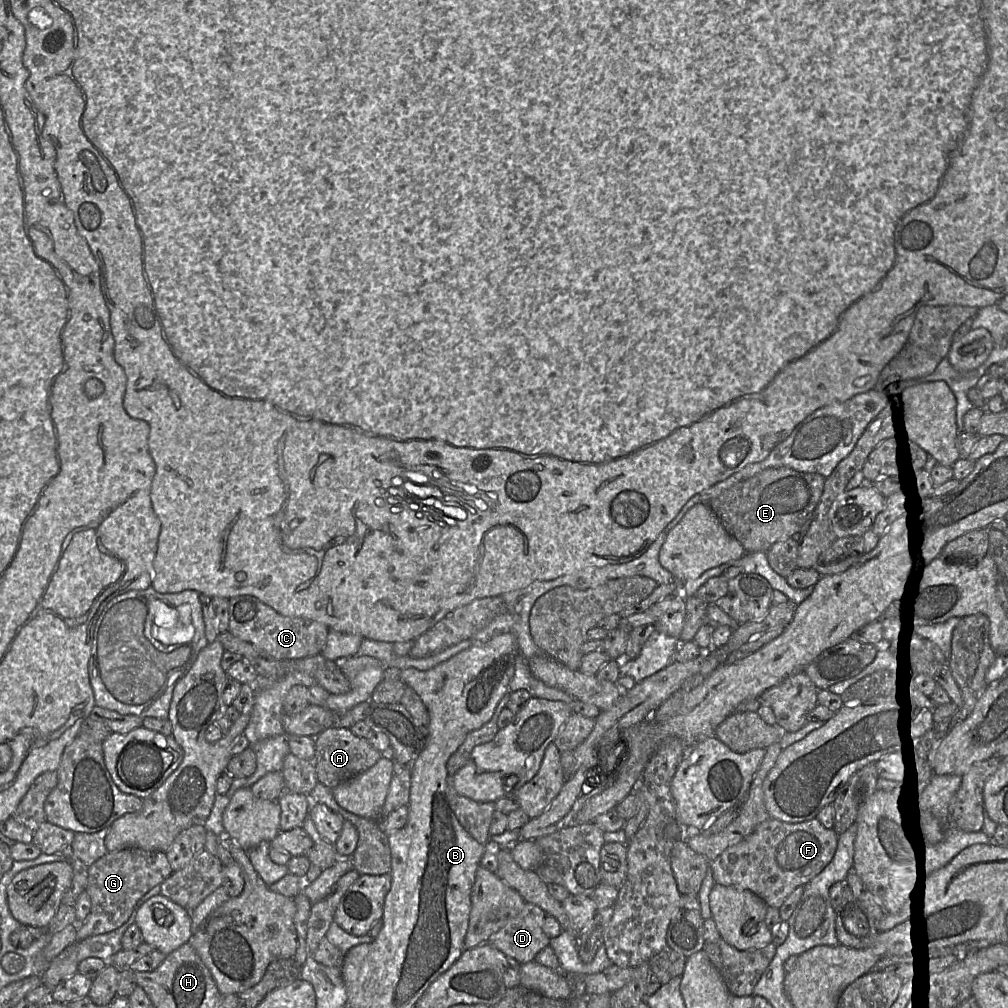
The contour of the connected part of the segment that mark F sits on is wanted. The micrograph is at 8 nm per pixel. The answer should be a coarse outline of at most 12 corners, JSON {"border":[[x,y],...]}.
{"border":[[769,818],[710,862],[779,908],[831,862],[816,818]]}

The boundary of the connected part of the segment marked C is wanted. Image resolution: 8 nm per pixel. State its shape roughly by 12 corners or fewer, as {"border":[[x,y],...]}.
{"border":[[229,598],[228,631],[277,660],[323,650],[329,628]]}

